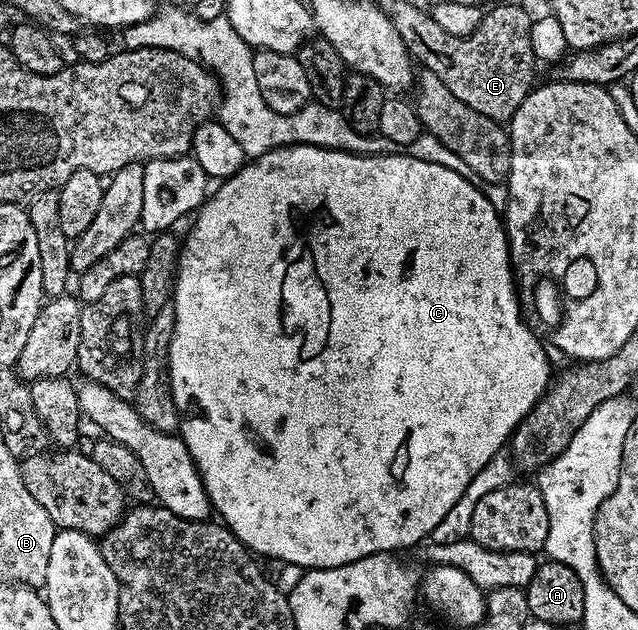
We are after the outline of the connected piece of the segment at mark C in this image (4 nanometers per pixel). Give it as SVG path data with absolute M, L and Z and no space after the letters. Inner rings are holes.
M295 145L295 146L294 146L294 147L276 147L276 148L275 148L275 149L271 149L271 150L270 150L270 151L268 151L268 152L267 152L267 153L263 153L263 154L262 154L262 155L259 155L259 156L256 156L256 157L253 157L253 158L250 158L250 159L249 159L249 160L248 160L248 162L246 162L246 164L245 164L245 166L243 166L243 167L240 167L240 169L239 169L239 170L238 170L238 171L237 171L237 172L235 172L235 173L234 173L234 174L233 174L233 175L232 175L232 177L231 177L231 178L229 178L229 179L227 179L227 180L224 180L224 182L222 182L222 183L221 183L221 184L220 184L220 186L218 186L218 187L221 187L221 188L219 188L219 189L218 189L218 191L217 191L217 192L215 192L215 191L216 191L216 190L214 190L214 191L213 191L213 192L212 192L212 194L210 194L210 195L209 195L209 196L208 196L208 198L206 198L206 200L205 200L205 202L204 202L204 203L202 203L202 204L201 204L201 206L200 206L200 208L199 208L199 210L198 210L198 211L197 211L197 212L196 212L196 215L195 215L195 218L194 218L194 219L193 219L193 220L192 220L192 222L193 222L193 221L194 221L194 223L193 223L193 228L191 228L191 229L190 229L190 231L189 231L189 236L187 236L187 237L186 237L186 239L183 239L183 242L182 242L182 243L181 243L181 244L180 244L180 247L179 247L179 254L178 254L178 256L177 256L177 273L176 273L176 276L175 276L175 278L174 278L174 281L173 281L173 296L172 296L172 298L171 298L171 306L172 306L172 308L173 308L173 316L174 316L174 317L175 317L175 329L174 329L174 330L173 330L173 332L172 332L172 333L171 333L171 345L170 345L170 346L169 346L169 357L168 357L168 360L167 360L167 366L168 366L168 368L169 368L169 388L170 388L170 389L171 389L171 393L172 393L172 394L173 394L173 400L174 400L174 401L175 401L175 405L176 405L176 406L177 406L177 414L178 414L178 416L179 416L179 436L180 436L180 439L181 439L181 440L182 440L182 442L184 442L184 443L185 443L185 445L186 445L186 447L187 447L187 449L188 449L188 450L189 450L189 451L190 451L190 455L191 455L191 457L192 457L192 458L193 458L193 459L194 459L194 465L195 465L195 466L196 466L196 467L197 467L197 469L198 469L198 472L199 472L199 473L200 473L200 475L201 475L201 479L202 479L202 484L203 484L203 485L204 485L204 487L205 487L205 492L206 492L206 494L208 494L208 495L209 495L209 500L210 500L210 502L211 502L211 503L212 503L212 510L213 510L213 511L214 511L214 512L216 512L216 514L217 514L217 515L218 515L218 513L219 513L219 514L221 514L221 516L219 516L219 519L220 519L220 522L221 522L221 523L222 523L222 524L224 524L224 526L226 526L226 527L228 527L228 528L229 528L229 530L230 530L230 531L232 531L232 532L233 532L233 535L234 535L234 536L235 536L235 537L236 537L236 538L237 538L237 539L238 539L238 540L239 540L239 542L241 542L241 544L242 544L242 545L243 545L243 546L245 546L245 547L247 547L247 548L249 548L249 550L250 550L250 552L252 552L252 554L253 554L253 555L254 555L254 556L257 556L257 557L262 557L262 556L261 556L261 555L266 555L266 557L267 557L267 558L269 558L269 559L278 559L278 561L279 561L279 562L281 562L281 563L294 563L294 565L295 565L295 566L297 566L297 567L301 567L301 568L300 568L300 569L320 569L320 568L322 568L322 567L338 567L338 566L339 566L339 565L347 565L347 564L348 564L348 563L354 563L354 562L355 562L355 561L359 561L359 560L360 560L360 559L362 559L362 558L363 558L363 557L367 557L367 556L368 556L368 555L384 555L384 554L386 554L386 553L401 553L401 550L403 550L403 549L404 549L404 547L413 547L413 546L415 546L415 545L416 545L416 543L421 543L421 542L423 542L423 541L424 541L424 539L426 539L426 540L428 540L428 539L429 539L429 538L430 538L430 536L432 536L432 533L433 533L433 530L434 530L434 529L435 529L435 525L439 525L439 521L443 521L443 517L447 517L447 513L448 513L448 511L450 511L450 510L451 510L451 505L455 505L455 501L459 501L459 497L463 497L463 493L464 493L464 492L465 492L465 490L466 490L466 489L467 489L467 485L469 485L469 484L470 484L470 483L471 483L471 481L472 481L472 479L473 479L473 478L475 478L475 477L476 477L476 474L477 474L477 473L479 473L479 471L480 471L480 470L481 470L481 469L483 469L483 467L484 467L484 466L485 466L485 465L487 465L487 463L488 463L488 462L489 462L489 461L491 461L491 460L492 460L492 458L493 458L493 457L495 457L495 456L496 456L496 455L500 455L500 454L502 454L502 451L503 451L503 448L504 448L504 447L501 447L501 446L503 446L503 445L504 445L504 443L505 443L505 446L506 446L506 444L508 444L508 443L509 443L509 442L510 442L510 439L511 439L511 436L512 436L512 433L513 433L513 431L514 431L514 430L515 430L515 428L517 428L517 426L519 426L519 424L520 424L520 423L521 423L521 421L522 421L522 420L523 420L523 419L525 419L525 418L526 418L526 417L527 417L527 413L528 413L528 412L529 412L529 410L530 410L530 409L531 409L531 408L532 408L532 407L533 407L533 406L535 406L535 404L536 404L536 403L537 403L537 402L538 402L538 401L539 401L539 397L540 397L540 396L541 396L541 394L543 394L543 392L545 392L545 390L546 390L546 389L548 389L548 388L549 388L549 384L550 384L550 382L551 382L551 370L550 370L550 371L549 371L549 359L548 359L548 357L547 357L547 356L545 356L545 347L544 347L544 345L543 345L543 344L541 344L541 343L540 343L540 341L539 341L539 340L537 340L537 335L536 335L536 333L535 333L535 332L533 332L533 331L532 331L532 329L531 329L531 328L529 328L529 327L528 327L528 325L527 325L527 324L525 324L525 319L524 319L524 317L523 317L523 316L521 316L521 311L520 311L520 309L519 309L519 308L517 308L517 291L516 291L516 289L515 289L515 288L513 288L513 279L514 279L514 280L515 280L515 271L514 271L514 268L513 268L513 267L512 267L512 266L511 266L511 252L510 252L510 250L509 250L509 241L508 241L508 238L507 238L507 236L506 236L506 234L505 234L505 224L504 224L504 222L503 222L503 219L502 219L502 216L501 216L501 215L500 215L500 214L499 214L499 213L498 213L498 211L497 211L497 210L495 210L495 209L494 209L494 207L493 207L493 206L492 206L492 205L491 205L491 201L487 201L487 197L483 197L483 193L479 193L479 189L478 189L478 188L477 188L477 187L476 187L476 186L475 186L475 185L471 185L471 181L467 181L467 177L459 177L459 173L455 173L455 169L447 169L447 165L435 165L435 164L434 164L434 163L432 163L432 162L431 162L431 161L419 161L419 160L418 160L418 159L416 159L416 158L415 158L415 157L411 157L411 156L410 156L410 155L409 155L409 154L407 154L407 153L393 153L393 154L397 154L397 155L389 155L389 154L390 154L390 153L374 153L374 154L372 154L372 155L358 155L358 154L356 154L356 153L354 153L354 152L352 152L352 151L332 151L332 150L331 150L331 149L327 149L327 148L326 148L326 147L312 147L312 146L311 146L311 145Z

